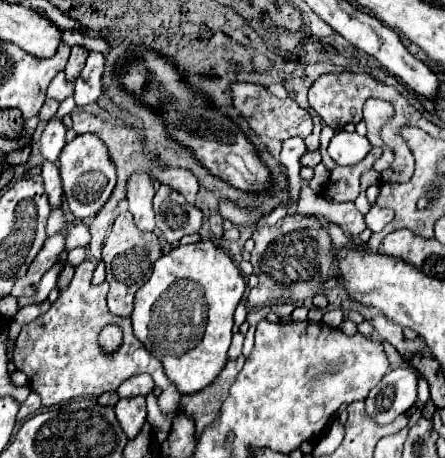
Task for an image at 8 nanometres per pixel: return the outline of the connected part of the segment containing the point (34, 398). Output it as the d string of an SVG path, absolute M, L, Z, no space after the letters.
M30 392L30 396L26 398L26 402L20 406L20 412L18 412L18 420L24 422L28 416L36 414L40 410L40 396L36 392Z

